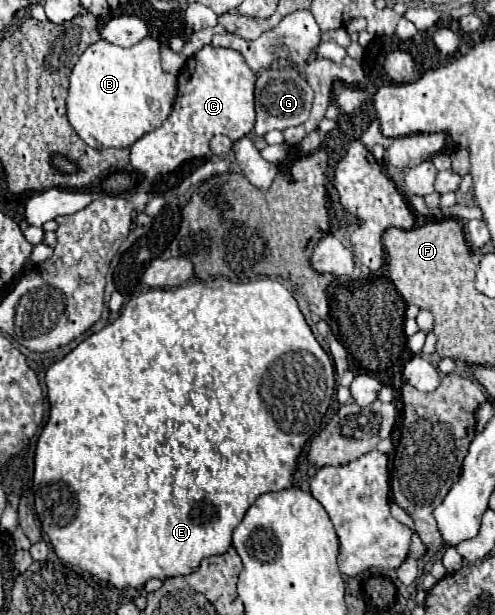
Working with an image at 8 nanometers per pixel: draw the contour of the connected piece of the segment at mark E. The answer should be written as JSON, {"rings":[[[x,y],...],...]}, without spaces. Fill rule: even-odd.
{"rings":[[[192,276],[186,284],[172,288],[170,290],[164,290],[164,288],[152,288],[144,294],[138,296],[132,296],[128,304],[122,308],[120,316],[104,326],[100,332],[88,336],[84,342],[80,342],[72,352],[68,352],[60,362],[54,362],[48,372],[46,372],[46,388],[48,388],[48,400],[50,400],[50,416],[48,416],[48,422],[40,434],[40,440],[38,440],[38,446],[36,446],[36,458],[34,458],[34,500],[36,500],[36,514],[40,518],[40,524],[42,524],[42,530],[46,532],[46,536],[50,538],[52,542],[52,548],[56,552],[58,558],[62,558],[64,562],[70,562],[74,566],[80,566],[82,570],[88,570],[92,576],[100,578],[100,580],[106,580],[110,584],[114,584],[116,588],[142,588],[150,578],[170,578],[170,576],[186,576],[186,574],[192,574],[200,562],[208,556],[216,556],[216,554],[224,554],[230,544],[232,544],[232,530],[240,524],[240,520],[244,518],[246,510],[252,506],[252,502],[264,494],[264,492],[274,492],[274,490],[286,490],[286,488],[292,488],[294,486],[294,472],[296,472],[296,464],[298,464],[298,456],[304,448],[304,444],[320,430],[320,424],[322,424],[322,418],[330,406],[330,400],[332,400],[332,394],[334,394],[334,364],[330,362],[330,356],[324,352],[324,348],[318,344],[318,340],[314,338],[310,326],[306,324],[304,316],[300,310],[298,310],[298,303],[293,294],[281,283],[277,278],[270,278],[269,276],[258,276],[256,280],[248,280],[248,282],[232,282],[224,276],[212,276],[212,278],[206,278],[206,280],[198,280],[196,276]]]}

